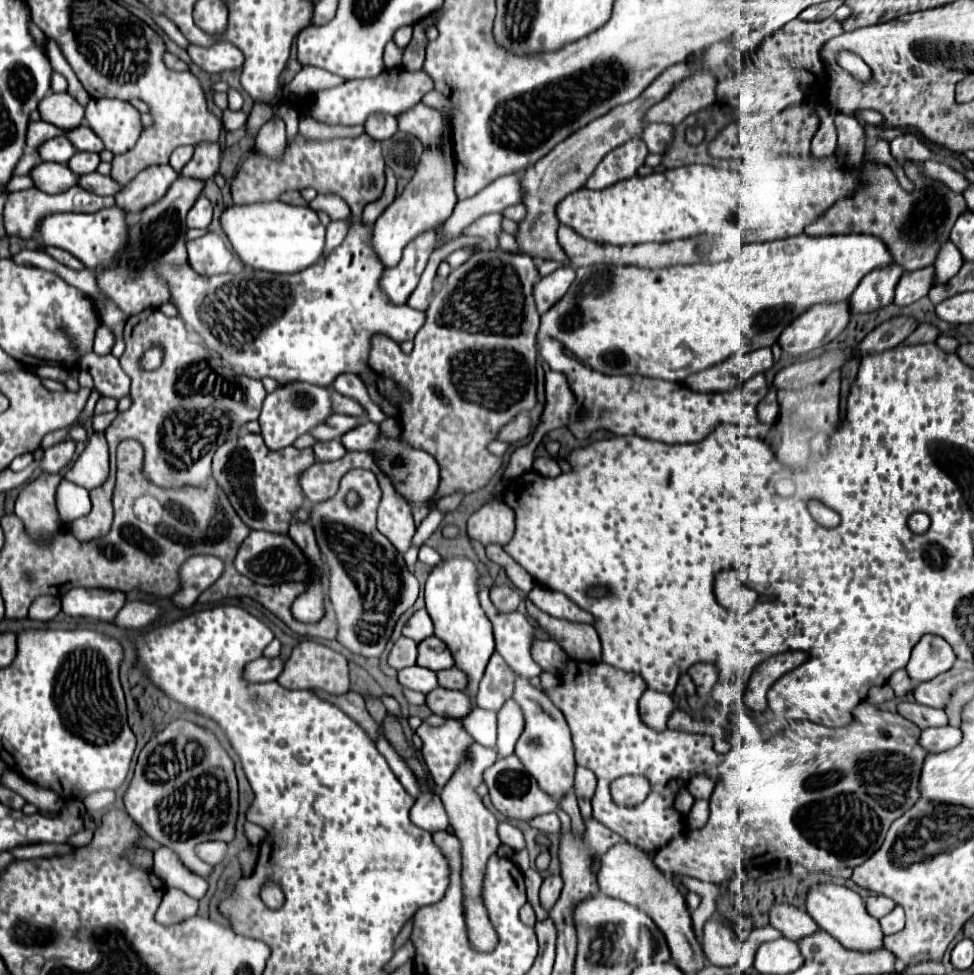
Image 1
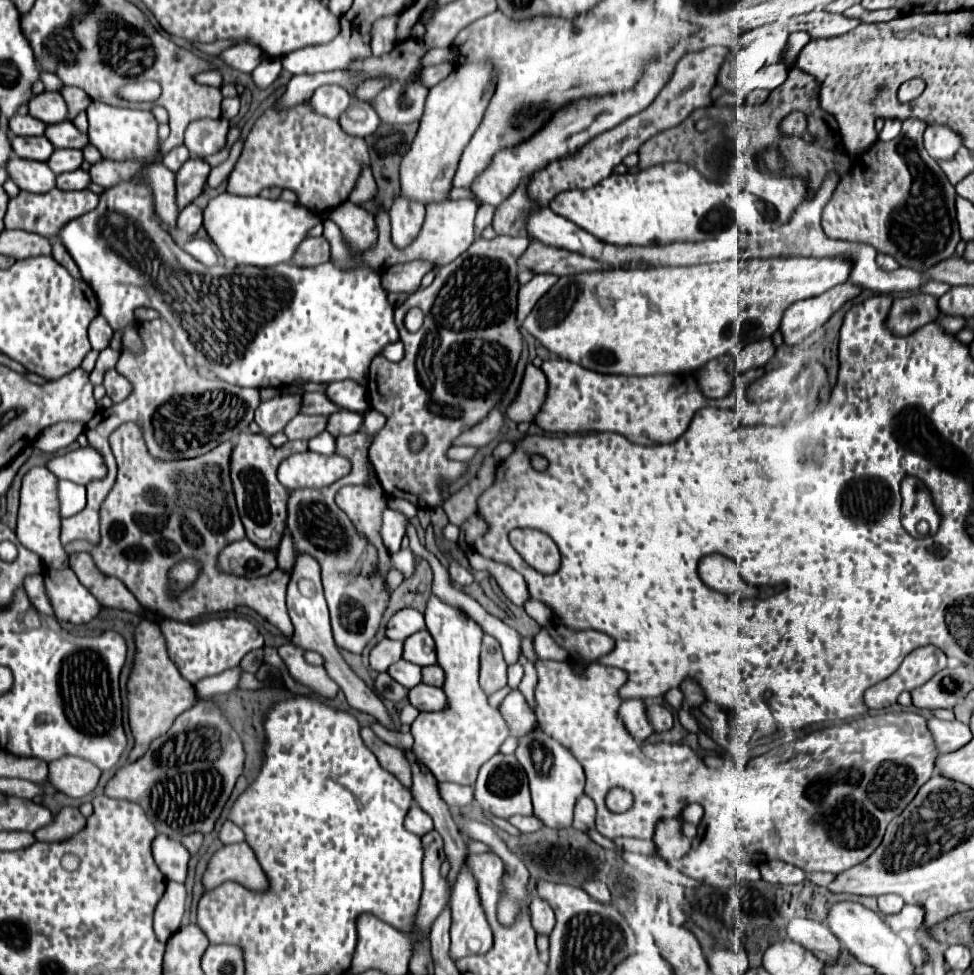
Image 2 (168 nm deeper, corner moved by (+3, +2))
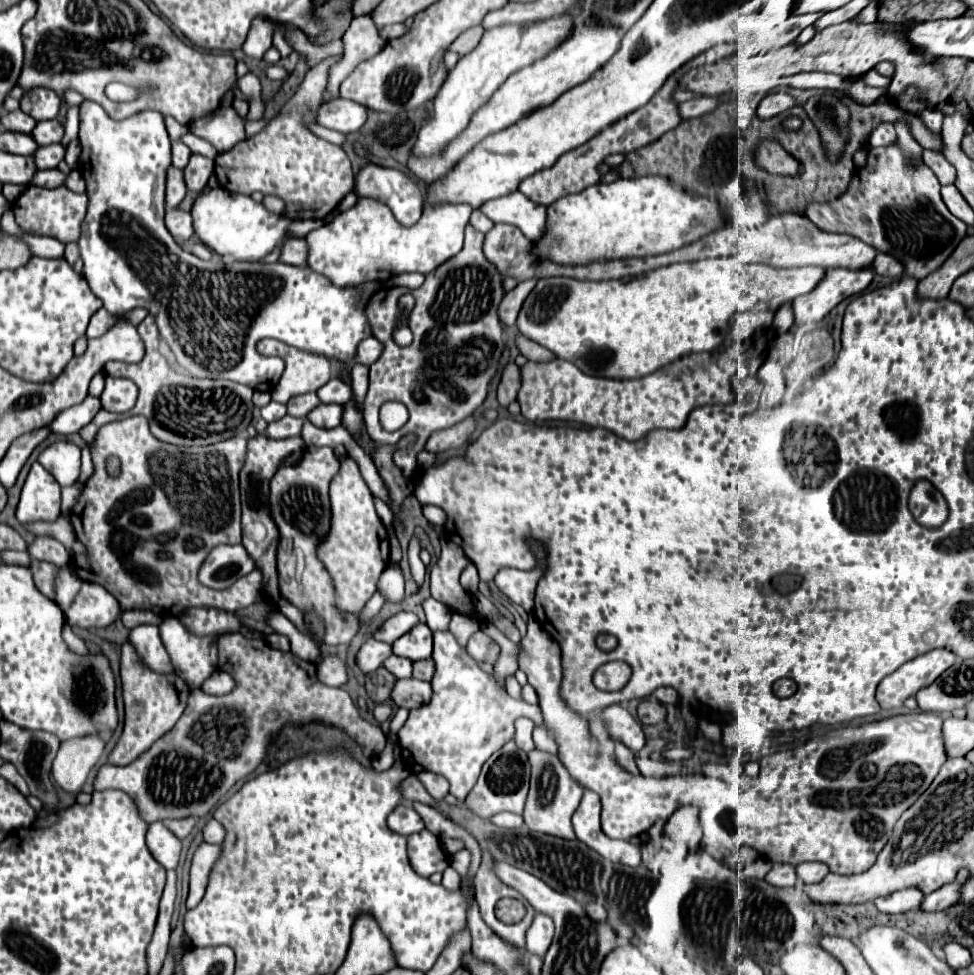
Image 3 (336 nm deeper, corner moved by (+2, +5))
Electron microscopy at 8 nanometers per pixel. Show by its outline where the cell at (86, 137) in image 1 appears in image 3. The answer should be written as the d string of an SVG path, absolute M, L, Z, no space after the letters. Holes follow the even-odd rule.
M50 119L50 121L40 121L36 125L36 129L32 131L32 139L38 145L52 145L52 143L60 143L64 137L64 127L60 125L58 119Z

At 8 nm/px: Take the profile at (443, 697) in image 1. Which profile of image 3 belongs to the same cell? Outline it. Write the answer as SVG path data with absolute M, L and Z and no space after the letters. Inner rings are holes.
M398 679L394 683L394 689L390 693L390 699L404 709L416 709L422 707L430 701L432 697L432 687L426 681L418 681L418 679Z

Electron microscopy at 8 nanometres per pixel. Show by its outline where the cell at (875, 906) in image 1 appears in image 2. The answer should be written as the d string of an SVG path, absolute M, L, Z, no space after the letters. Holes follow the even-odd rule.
M885 894L885 896L879 896L877 898L877 904L879 904L879 910L881 914L897 914L901 908L903 908L903 898L901 896L895 896L895 894Z

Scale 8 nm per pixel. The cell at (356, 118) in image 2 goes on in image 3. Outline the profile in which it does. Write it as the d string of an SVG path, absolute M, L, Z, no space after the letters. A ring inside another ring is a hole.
M330 99L316 111L316 123L340 133L358 131L366 121L366 107L348 99Z

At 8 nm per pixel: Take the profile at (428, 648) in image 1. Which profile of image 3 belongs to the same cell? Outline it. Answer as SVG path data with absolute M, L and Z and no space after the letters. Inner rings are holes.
M418 623L418 627L412 627L404 637L400 637L392 643L392 653L408 657L410 661L428 659L432 655L430 627L426 627L426 623Z

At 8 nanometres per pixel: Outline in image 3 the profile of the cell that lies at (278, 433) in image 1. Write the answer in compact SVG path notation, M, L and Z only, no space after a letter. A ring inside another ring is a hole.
M270 401L266 407L262 407L262 409L260 409L260 415L262 415L262 419L264 419L264 421L268 421L268 423L278 421L280 417L284 417L284 415L286 415L286 405L276 403L276 401Z

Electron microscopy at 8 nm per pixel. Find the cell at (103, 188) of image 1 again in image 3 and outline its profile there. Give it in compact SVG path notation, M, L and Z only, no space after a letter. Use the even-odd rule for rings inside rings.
M48 169L48 171L36 171L36 175L32 177L30 185L40 185L40 187L48 187L48 189L54 189L54 187L60 187L64 183L66 175L60 173L58 169Z

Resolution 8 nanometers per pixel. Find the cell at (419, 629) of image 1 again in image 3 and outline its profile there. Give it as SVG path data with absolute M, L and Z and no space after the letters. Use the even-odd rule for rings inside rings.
M400 611L394 617L390 617L388 621L384 621L384 625L372 635L376 641L384 641L384 643L394 643L398 637L402 637L404 633L408 633L414 625L418 623L418 617L414 613L408 611Z

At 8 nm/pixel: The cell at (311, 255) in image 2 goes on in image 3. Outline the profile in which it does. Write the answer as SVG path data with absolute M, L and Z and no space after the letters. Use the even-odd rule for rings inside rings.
M284 239L282 241L282 253L280 253L278 261L286 263L286 265L304 267L306 265L306 253L308 253L308 247L306 247L304 239Z

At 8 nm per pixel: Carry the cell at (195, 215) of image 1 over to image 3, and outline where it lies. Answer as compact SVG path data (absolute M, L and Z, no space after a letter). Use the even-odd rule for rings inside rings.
M172 209L166 213L166 227L172 233L172 237L180 243L188 241L194 235L192 217L188 211L182 211L182 209Z

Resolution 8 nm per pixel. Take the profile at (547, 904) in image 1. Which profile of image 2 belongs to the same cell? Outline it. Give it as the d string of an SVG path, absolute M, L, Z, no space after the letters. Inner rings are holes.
M533 896L529 910L531 910L531 924L535 924L535 932L549 934L555 926L555 914L553 908L547 904L547 900L543 900L541 896Z

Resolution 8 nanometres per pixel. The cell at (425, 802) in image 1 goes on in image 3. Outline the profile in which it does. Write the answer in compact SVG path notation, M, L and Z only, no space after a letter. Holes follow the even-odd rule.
M400 803L400 805L388 815L386 825L388 825L388 829L392 829L394 833L404 835L404 837L408 837L408 835L418 833L418 831L424 829L424 823L422 823L420 815L418 815L410 805L406 805L406 803Z

